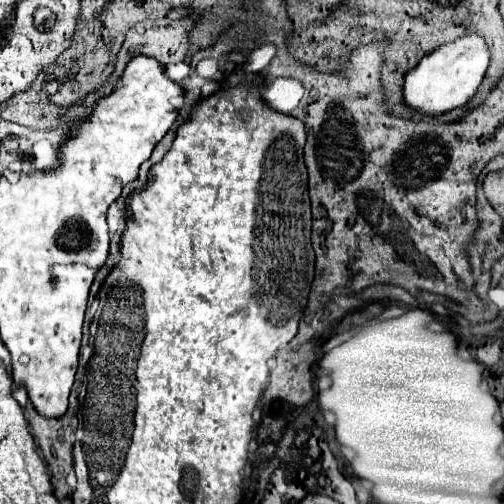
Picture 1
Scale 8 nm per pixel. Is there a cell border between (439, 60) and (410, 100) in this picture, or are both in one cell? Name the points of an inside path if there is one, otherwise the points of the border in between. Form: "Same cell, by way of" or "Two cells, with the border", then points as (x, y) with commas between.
Same cell, by way of (425, 79)

